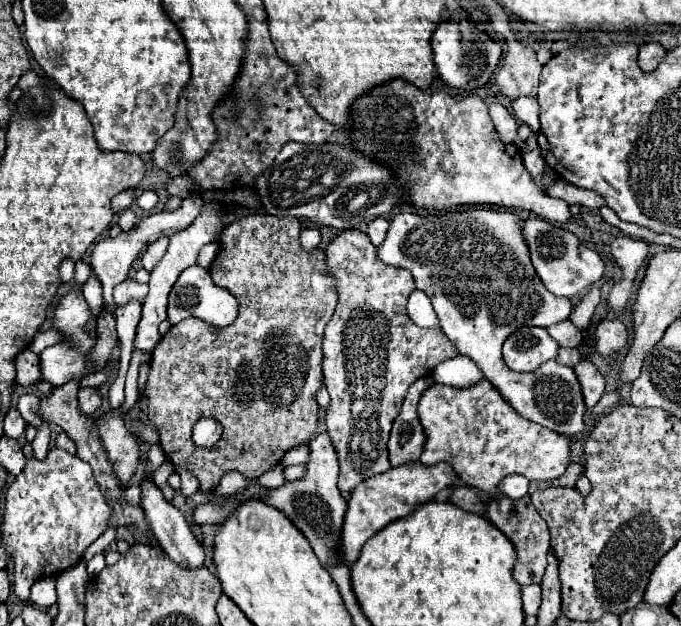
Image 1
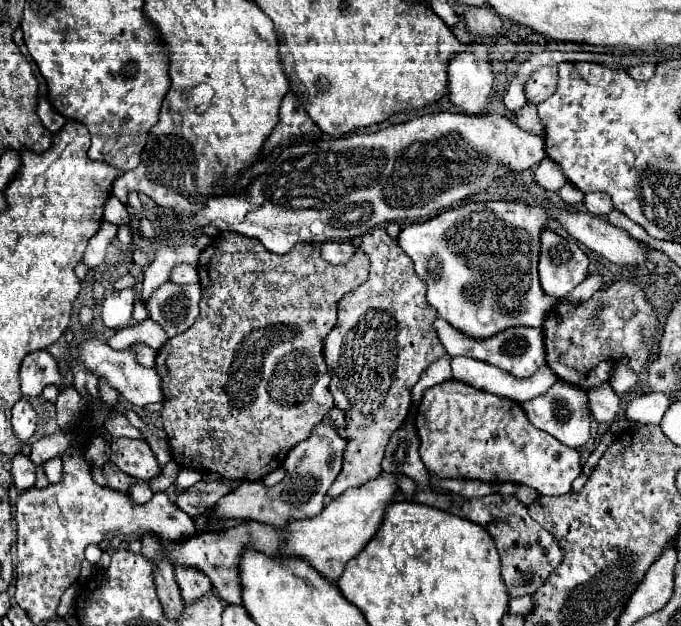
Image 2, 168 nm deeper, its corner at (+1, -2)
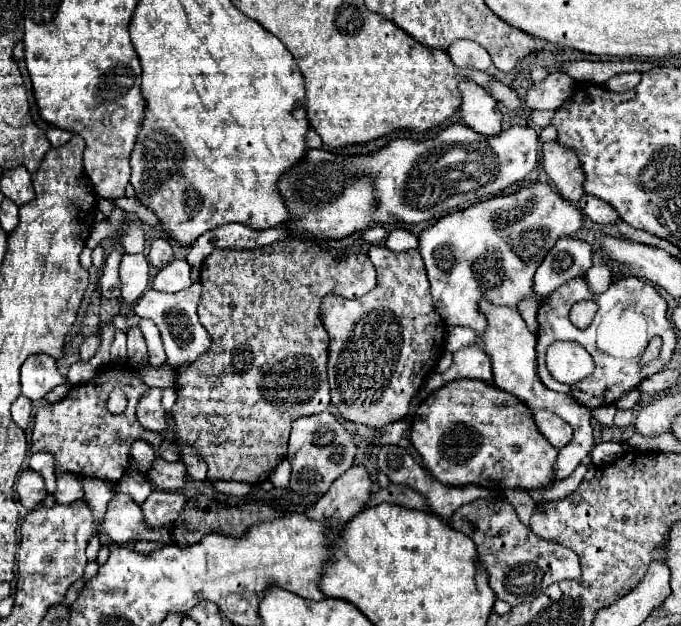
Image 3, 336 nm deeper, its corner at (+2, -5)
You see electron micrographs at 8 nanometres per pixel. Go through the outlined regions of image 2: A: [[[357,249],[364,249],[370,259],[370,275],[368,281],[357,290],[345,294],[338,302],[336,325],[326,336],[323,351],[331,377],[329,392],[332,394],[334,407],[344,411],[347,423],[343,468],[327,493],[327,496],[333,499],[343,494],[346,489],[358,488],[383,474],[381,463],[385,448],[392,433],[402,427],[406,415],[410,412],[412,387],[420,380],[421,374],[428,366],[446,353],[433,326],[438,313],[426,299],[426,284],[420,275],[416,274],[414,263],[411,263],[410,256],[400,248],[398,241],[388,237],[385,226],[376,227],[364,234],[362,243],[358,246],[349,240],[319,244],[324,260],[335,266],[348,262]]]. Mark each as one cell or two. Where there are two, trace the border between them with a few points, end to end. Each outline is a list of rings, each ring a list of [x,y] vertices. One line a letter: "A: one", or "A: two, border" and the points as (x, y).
A: one

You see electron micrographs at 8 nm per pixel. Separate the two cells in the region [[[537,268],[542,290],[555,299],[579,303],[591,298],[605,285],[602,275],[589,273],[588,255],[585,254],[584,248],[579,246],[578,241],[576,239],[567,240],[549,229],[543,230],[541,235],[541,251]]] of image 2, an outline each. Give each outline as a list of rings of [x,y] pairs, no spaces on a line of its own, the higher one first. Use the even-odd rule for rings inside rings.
[[[545,229],[537,268],[544,293],[563,299],[588,276],[589,259],[576,239],[567,240]]]
[[[588,273],[588,276],[584,278],[583,282],[580,282],[580,284],[578,284],[578,286],[563,299],[574,303],[586,301],[598,290],[603,289],[604,285],[602,275],[598,273]]]

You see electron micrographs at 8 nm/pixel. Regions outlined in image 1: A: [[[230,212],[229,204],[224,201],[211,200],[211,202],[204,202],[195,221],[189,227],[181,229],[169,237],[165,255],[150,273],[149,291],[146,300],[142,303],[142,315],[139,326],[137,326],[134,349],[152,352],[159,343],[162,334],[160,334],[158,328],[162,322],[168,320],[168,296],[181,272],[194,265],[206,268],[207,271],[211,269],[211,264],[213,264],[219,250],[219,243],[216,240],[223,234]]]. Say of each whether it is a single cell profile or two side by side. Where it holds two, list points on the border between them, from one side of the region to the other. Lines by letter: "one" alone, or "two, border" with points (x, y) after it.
A: two, border (215, 241), (209, 241), (198, 251), (197, 264)

